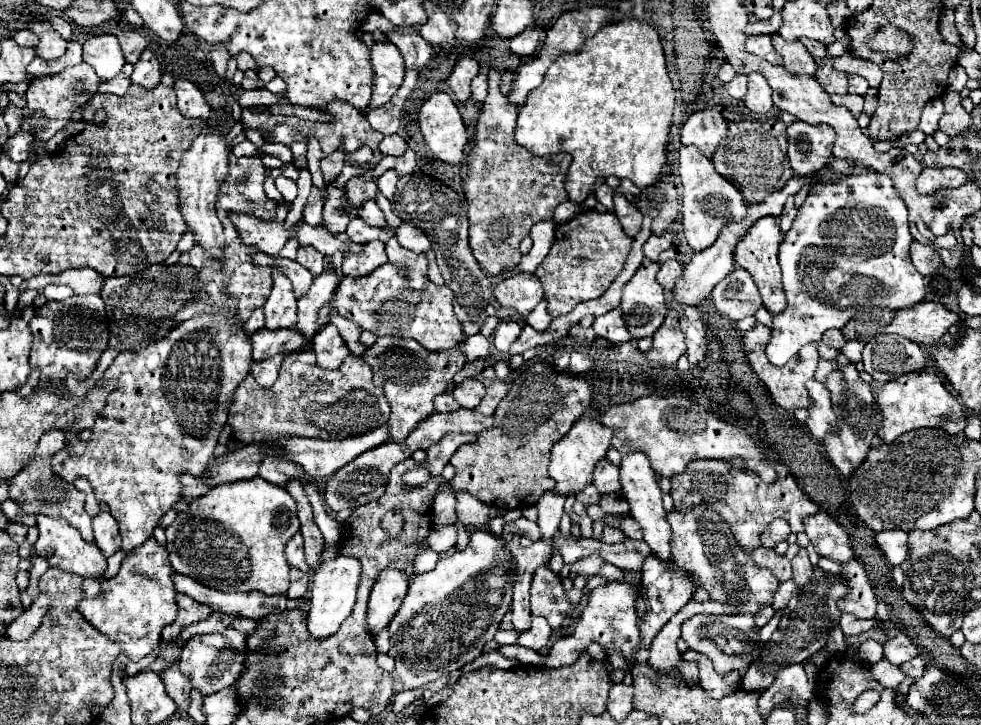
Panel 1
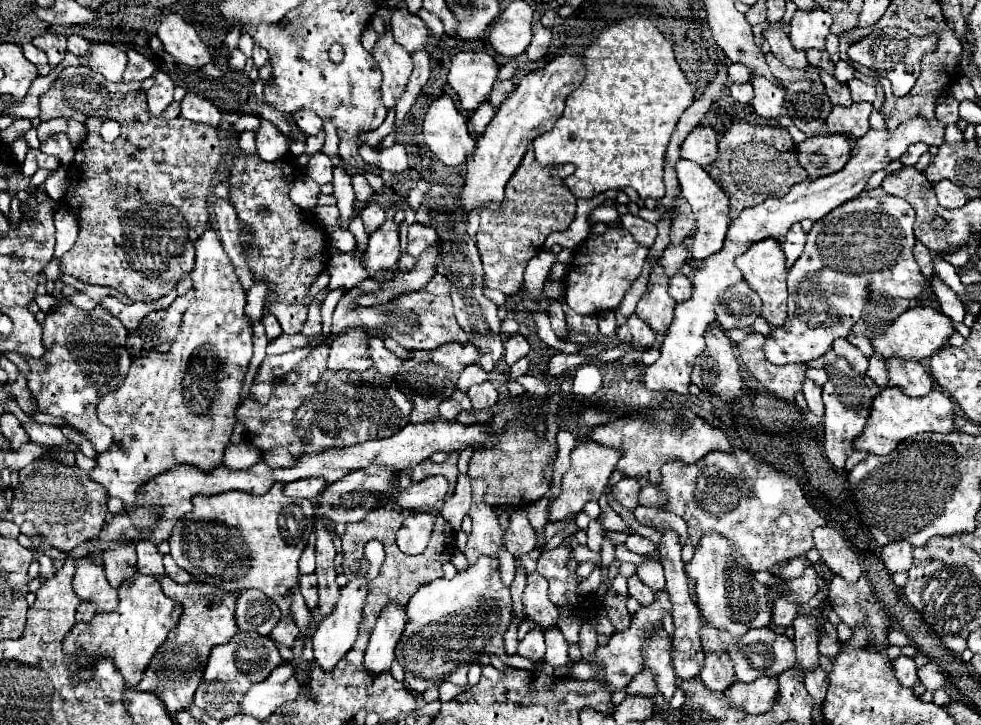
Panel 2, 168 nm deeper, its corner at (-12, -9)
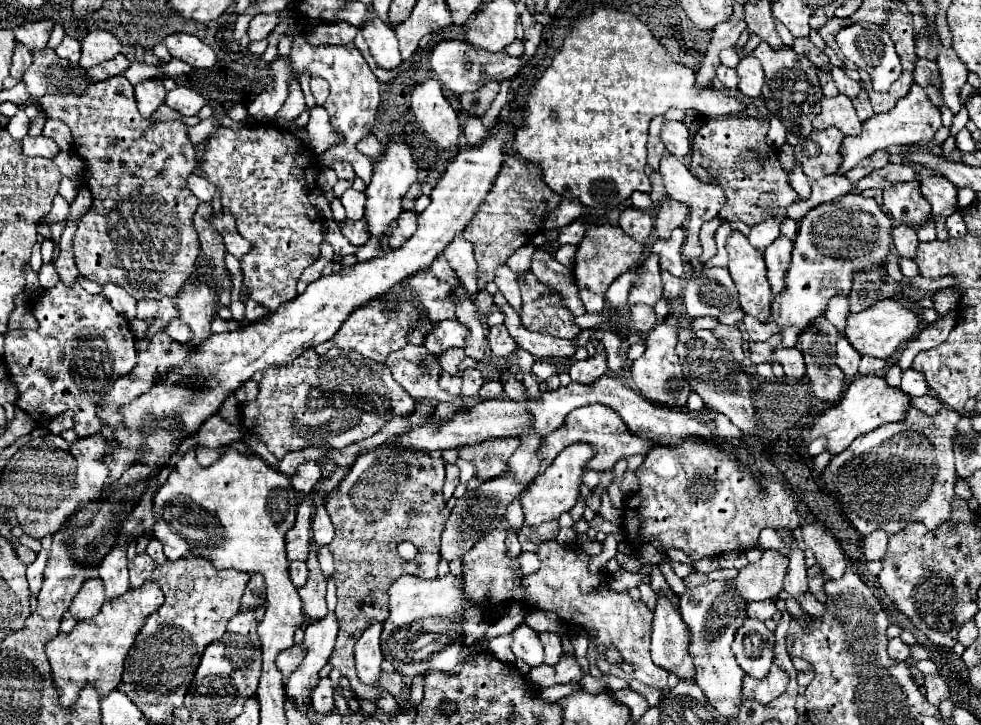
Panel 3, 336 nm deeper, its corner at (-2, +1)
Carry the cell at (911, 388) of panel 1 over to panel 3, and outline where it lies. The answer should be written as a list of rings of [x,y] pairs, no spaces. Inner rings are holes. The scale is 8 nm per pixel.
[[[858,376],[846,388],[846,392],[842,394],[842,398],[836,406],[830,406],[816,416],[816,420],[810,428],[810,440],[816,440],[822,436],[822,438],[826,438],[826,450],[830,454],[838,454],[838,452],[846,450],[858,436],[872,432],[884,424],[902,420],[902,414],[906,412],[908,404],[910,404],[910,398],[900,388],[888,386],[884,378]]]

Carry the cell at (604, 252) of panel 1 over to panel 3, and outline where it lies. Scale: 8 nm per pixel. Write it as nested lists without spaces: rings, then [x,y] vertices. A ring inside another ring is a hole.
[[[594,224],[588,226],[584,240],[578,244],[576,262],[574,262],[574,278],[580,288],[588,288],[590,292],[604,294],[608,286],[624,272],[628,272],[632,266],[636,266],[646,252],[646,244],[640,244],[632,240],[620,226],[610,224]]]

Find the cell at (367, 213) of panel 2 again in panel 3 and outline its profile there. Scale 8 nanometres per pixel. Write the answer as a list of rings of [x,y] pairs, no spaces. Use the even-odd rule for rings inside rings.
[[[348,188],[342,198],[340,198],[344,210],[346,210],[346,216],[352,218],[352,220],[358,220],[364,216],[364,208],[366,208],[366,196],[364,192],[358,192],[354,188]]]

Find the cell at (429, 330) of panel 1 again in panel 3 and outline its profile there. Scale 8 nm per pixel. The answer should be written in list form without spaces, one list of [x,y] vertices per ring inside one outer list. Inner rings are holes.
[[[432,272],[414,274],[404,282],[404,288],[408,288],[418,302],[422,302],[424,314],[434,320],[454,320],[454,302],[450,300],[450,284],[438,280]]]

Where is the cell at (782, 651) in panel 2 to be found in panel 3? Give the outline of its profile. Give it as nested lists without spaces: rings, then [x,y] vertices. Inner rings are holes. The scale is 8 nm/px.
[[[746,618],[738,628],[732,652],[740,668],[754,678],[764,678],[772,666],[774,634],[760,622]]]

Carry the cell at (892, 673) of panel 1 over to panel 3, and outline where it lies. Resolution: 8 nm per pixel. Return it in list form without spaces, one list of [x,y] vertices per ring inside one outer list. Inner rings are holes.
[[[892,638],[888,642],[888,654],[894,658],[894,660],[906,660],[910,656],[910,648],[900,640],[900,638]]]

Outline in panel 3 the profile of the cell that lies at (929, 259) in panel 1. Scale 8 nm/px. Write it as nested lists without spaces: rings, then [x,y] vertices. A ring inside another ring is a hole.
[[[898,224],[898,226],[894,226],[894,230],[892,230],[892,238],[894,238],[894,248],[898,250],[900,256],[904,256],[904,258],[914,258],[916,246],[918,246],[916,228],[906,226],[906,224]]]

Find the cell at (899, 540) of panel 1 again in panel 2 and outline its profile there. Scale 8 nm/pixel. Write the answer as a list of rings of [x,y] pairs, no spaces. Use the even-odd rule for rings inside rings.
[[[904,540],[884,546],[880,556],[890,572],[908,572],[908,568],[912,566],[912,546]]]

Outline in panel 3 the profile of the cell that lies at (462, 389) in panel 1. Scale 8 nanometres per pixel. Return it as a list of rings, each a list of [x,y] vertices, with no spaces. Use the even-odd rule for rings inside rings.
[[[466,368],[462,372],[462,380],[464,380],[462,382],[462,396],[466,396],[466,398],[476,396],[480,386],[484,384],[484,378],[482,378],[480,370],[476,370],[476,368]]]

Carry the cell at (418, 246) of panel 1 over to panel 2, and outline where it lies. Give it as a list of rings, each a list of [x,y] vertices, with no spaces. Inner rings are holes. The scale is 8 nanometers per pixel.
[[[412,224],[408,230],[408,246],[406,252],[414,258],[418,258],[428,246],[436,246],[438,244],[438,236],[434,232],[434,228],[426,228],[422,224]]]

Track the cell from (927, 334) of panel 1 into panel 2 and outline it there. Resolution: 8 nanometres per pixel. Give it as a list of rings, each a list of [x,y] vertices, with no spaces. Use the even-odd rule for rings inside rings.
[[[914,306],[914,308],[908,308],[902,316],[898,316],[894,320],[894,324],[886,330],[886,334],[878,336],[872,340],[872,346],[874,346],[874,352],[888,358],[888,356],[900,356],[900,358],[910,358],[910,360],[928,360],[932,358],[948,340],[950,336],[954,334],[954,324],[952,320],[942,314],[940,310],[936,308],[930,308],[930,306]]]

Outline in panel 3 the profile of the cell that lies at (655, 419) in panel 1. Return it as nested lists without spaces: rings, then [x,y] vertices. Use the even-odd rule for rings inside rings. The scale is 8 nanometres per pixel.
[[[590,404],[586,408],[578,408],[578,410],[572,410],[564,424],[554,430],[552,434],[544,436],[542,438],[542,444],[538,448],[538,456],[542,460],[548,460],[552,462],[556,458],[558,452],[562,452],[562,448],[570,446],[570,444],[576,444],[576,442],[584,442],[584,444],[590,444],[596,454],[590,458],[586,470],[610,470],[620,458],[630,458],[632,454],[646,454],[654,444],[646,438],[640,438],[636,434],[630,434],[630,430],[626,430],[626,424],[622,422],[622,418],[618,418],[618,414],[614,410],[610,410],[608,406],[602,406],[602,404]]]

